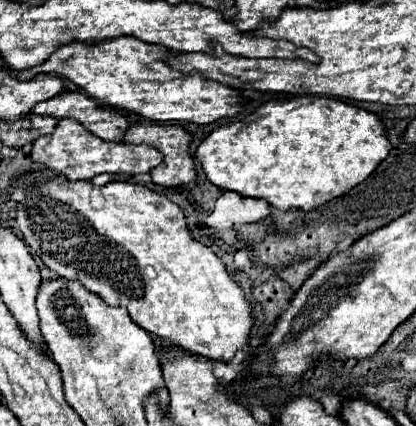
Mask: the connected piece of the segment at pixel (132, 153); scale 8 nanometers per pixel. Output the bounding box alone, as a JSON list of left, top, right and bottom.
[30,118,162,180]

